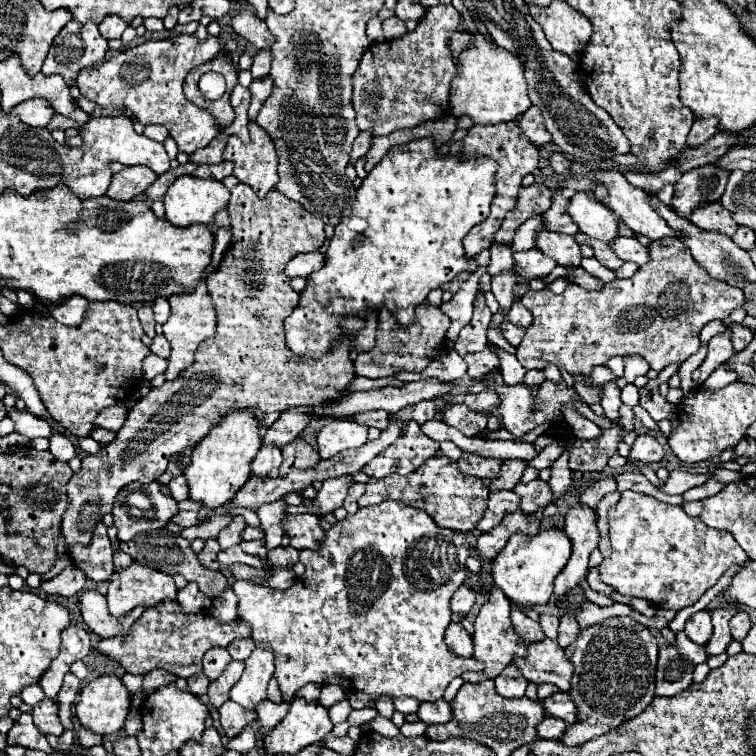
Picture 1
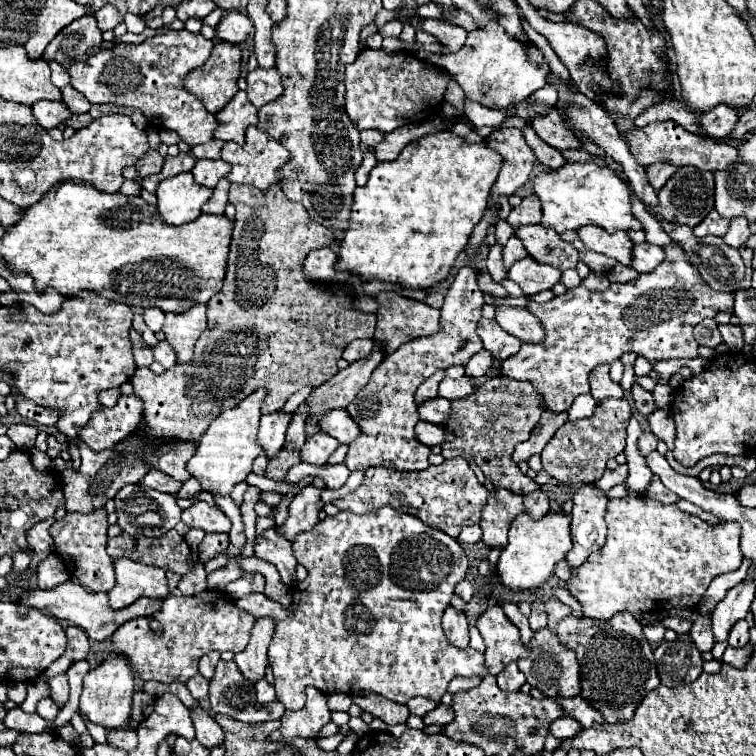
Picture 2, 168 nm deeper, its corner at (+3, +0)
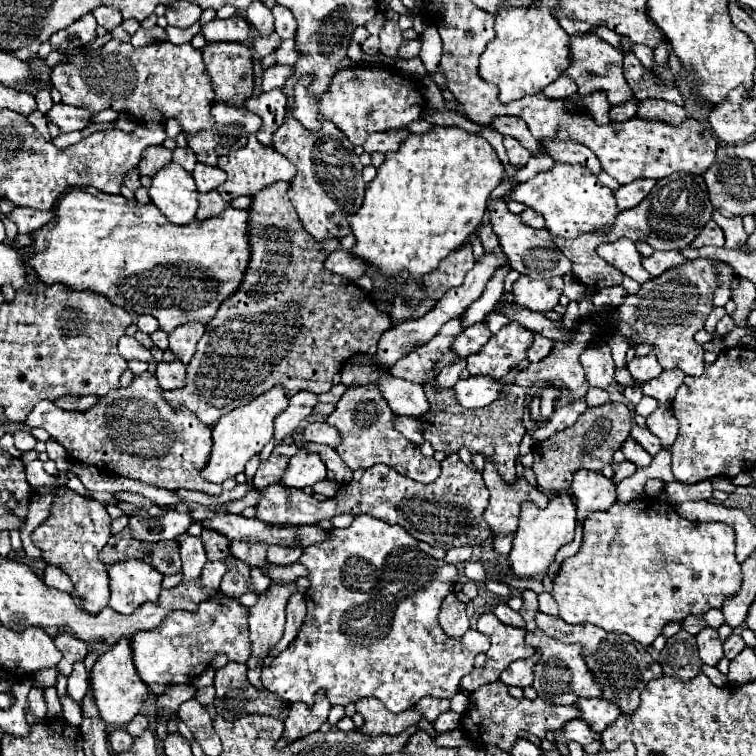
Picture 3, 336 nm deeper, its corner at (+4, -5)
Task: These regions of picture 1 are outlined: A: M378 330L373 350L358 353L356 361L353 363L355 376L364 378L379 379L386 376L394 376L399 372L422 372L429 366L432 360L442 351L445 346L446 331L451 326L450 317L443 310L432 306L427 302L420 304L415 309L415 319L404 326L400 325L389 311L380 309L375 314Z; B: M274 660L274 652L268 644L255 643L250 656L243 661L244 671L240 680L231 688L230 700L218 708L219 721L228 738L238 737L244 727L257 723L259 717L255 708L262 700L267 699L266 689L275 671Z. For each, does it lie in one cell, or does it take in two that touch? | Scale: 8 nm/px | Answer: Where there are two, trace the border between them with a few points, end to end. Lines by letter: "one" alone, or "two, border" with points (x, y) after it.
A: one
B: two, border (230, 700), (241, 707), (254, 711)

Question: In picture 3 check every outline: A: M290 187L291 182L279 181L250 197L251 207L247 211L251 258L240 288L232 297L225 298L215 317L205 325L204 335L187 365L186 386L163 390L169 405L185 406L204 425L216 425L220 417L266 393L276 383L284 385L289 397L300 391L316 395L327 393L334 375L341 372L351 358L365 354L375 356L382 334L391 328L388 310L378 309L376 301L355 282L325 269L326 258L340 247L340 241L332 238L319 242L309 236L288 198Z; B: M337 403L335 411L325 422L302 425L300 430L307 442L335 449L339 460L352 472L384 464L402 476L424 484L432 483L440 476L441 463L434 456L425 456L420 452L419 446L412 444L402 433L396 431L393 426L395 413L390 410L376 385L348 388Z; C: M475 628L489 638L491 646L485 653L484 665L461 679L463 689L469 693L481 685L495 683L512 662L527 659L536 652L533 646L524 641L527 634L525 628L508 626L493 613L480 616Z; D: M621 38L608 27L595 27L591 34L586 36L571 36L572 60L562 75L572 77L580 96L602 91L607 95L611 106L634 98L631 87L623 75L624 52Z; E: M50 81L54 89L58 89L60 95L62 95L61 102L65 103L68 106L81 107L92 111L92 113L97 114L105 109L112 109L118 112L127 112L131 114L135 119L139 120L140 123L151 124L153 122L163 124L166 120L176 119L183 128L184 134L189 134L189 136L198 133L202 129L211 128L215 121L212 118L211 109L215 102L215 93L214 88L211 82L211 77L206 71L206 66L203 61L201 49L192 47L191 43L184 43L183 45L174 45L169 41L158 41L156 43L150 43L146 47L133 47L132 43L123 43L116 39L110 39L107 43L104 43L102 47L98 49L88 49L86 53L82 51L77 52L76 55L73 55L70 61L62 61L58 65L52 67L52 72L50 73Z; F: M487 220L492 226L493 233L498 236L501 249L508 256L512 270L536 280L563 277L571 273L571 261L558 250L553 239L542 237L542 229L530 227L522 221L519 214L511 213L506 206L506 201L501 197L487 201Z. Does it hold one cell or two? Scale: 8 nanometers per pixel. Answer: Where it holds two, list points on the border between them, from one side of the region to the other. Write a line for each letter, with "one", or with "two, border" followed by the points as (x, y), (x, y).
A: one
B: two, border (325, 421), (339, 432), (340, 439), (335, 448)
C: one
D: two, border (592, 32), (607, 42), (621, 52)
E: one
F: one

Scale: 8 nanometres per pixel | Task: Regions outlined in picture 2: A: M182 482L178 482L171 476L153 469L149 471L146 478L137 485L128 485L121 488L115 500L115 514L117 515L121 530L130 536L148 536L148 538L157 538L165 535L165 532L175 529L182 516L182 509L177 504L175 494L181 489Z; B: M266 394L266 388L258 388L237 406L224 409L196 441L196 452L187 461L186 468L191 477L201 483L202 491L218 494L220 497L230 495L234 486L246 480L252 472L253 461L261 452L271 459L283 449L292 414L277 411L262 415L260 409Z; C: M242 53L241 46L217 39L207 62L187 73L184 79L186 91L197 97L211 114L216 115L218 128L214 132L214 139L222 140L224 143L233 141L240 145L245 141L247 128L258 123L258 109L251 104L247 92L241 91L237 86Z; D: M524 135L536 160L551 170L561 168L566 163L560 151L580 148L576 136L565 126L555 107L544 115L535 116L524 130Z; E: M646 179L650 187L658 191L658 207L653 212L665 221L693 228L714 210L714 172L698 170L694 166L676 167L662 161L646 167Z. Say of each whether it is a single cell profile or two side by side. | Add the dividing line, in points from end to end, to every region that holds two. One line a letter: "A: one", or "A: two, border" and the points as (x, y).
A: two, border (140, 483), (157, 489), (173, 495)
B: two, border (261, 414), (256, 442), (262, 451)
C: two, border (239, 88), (228, 102), (215, 114)
D: two, border (530, 124), (542, 141), (552, 145), (559, 151)
E: two, border (681, 169), (675, 172), (658, 191)

